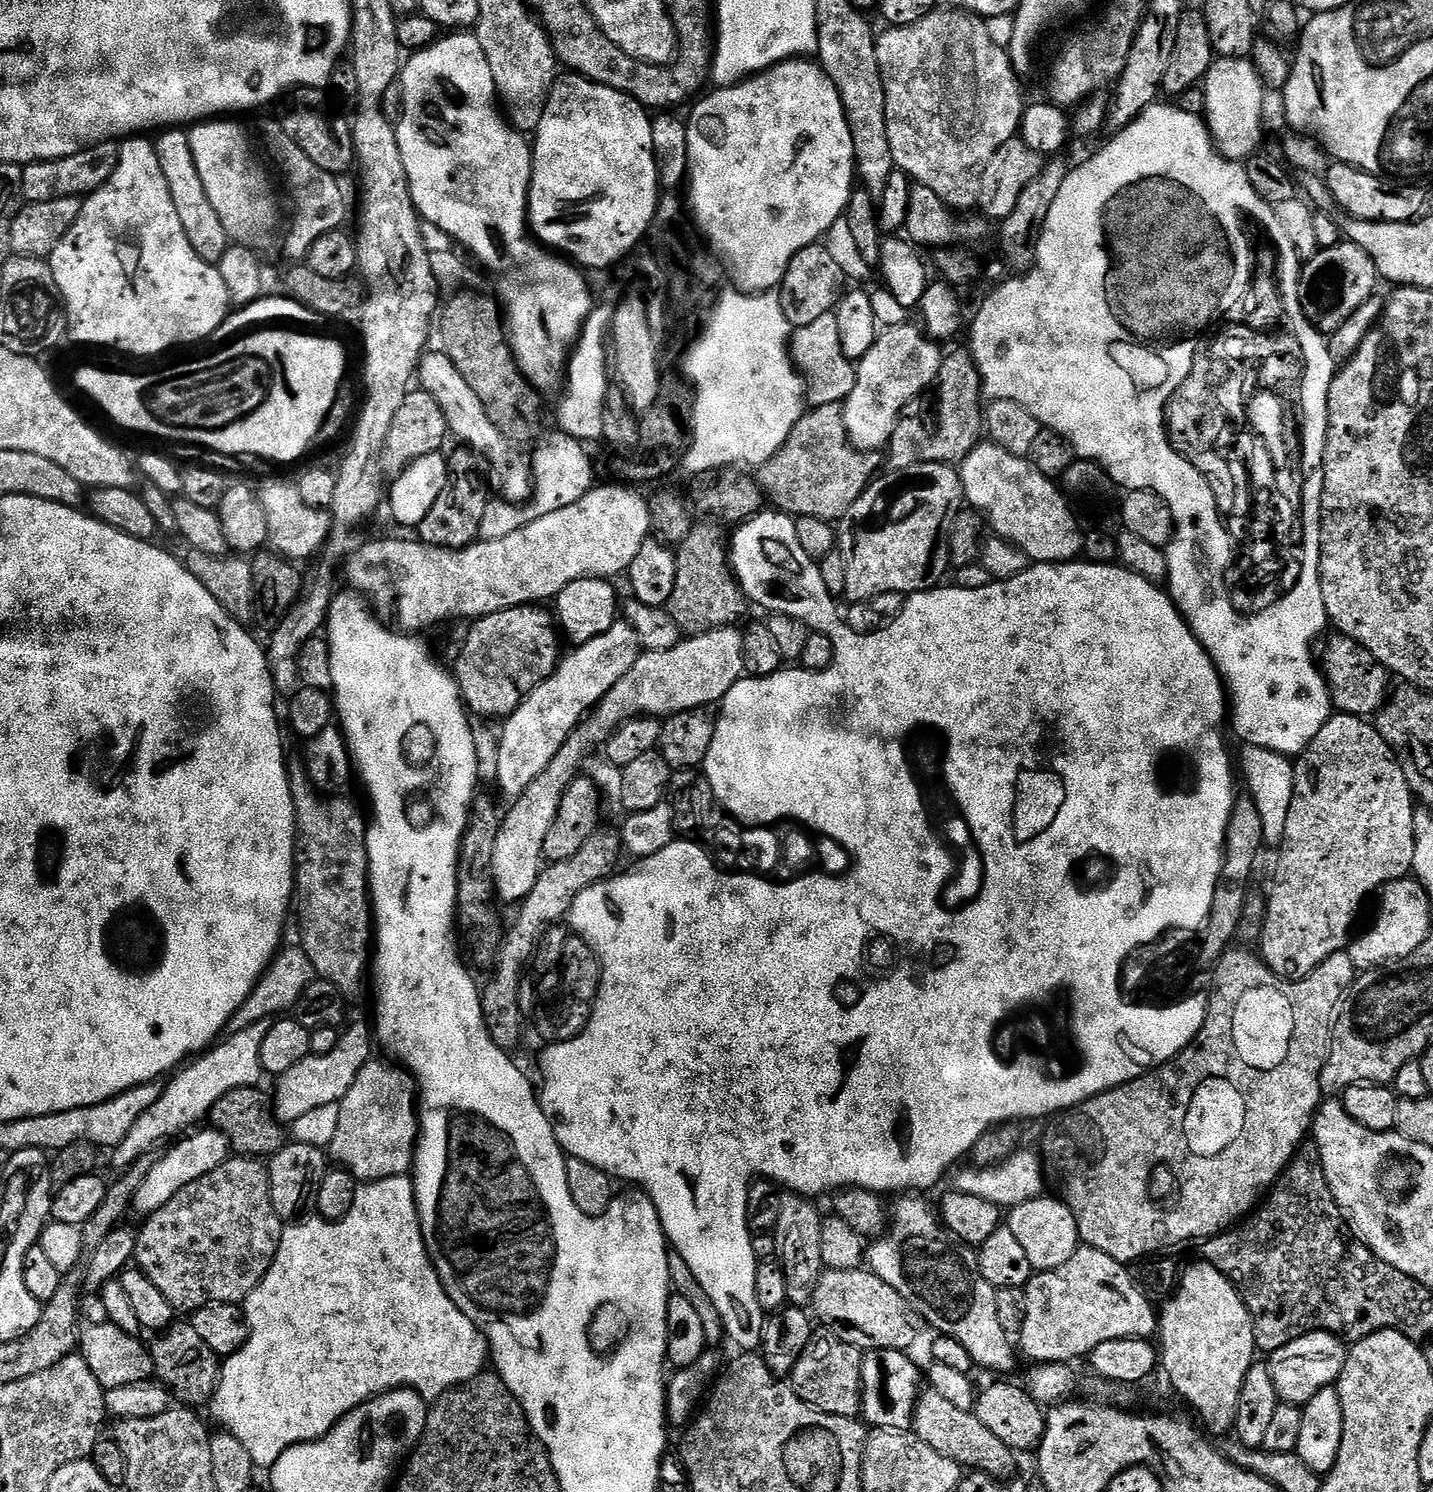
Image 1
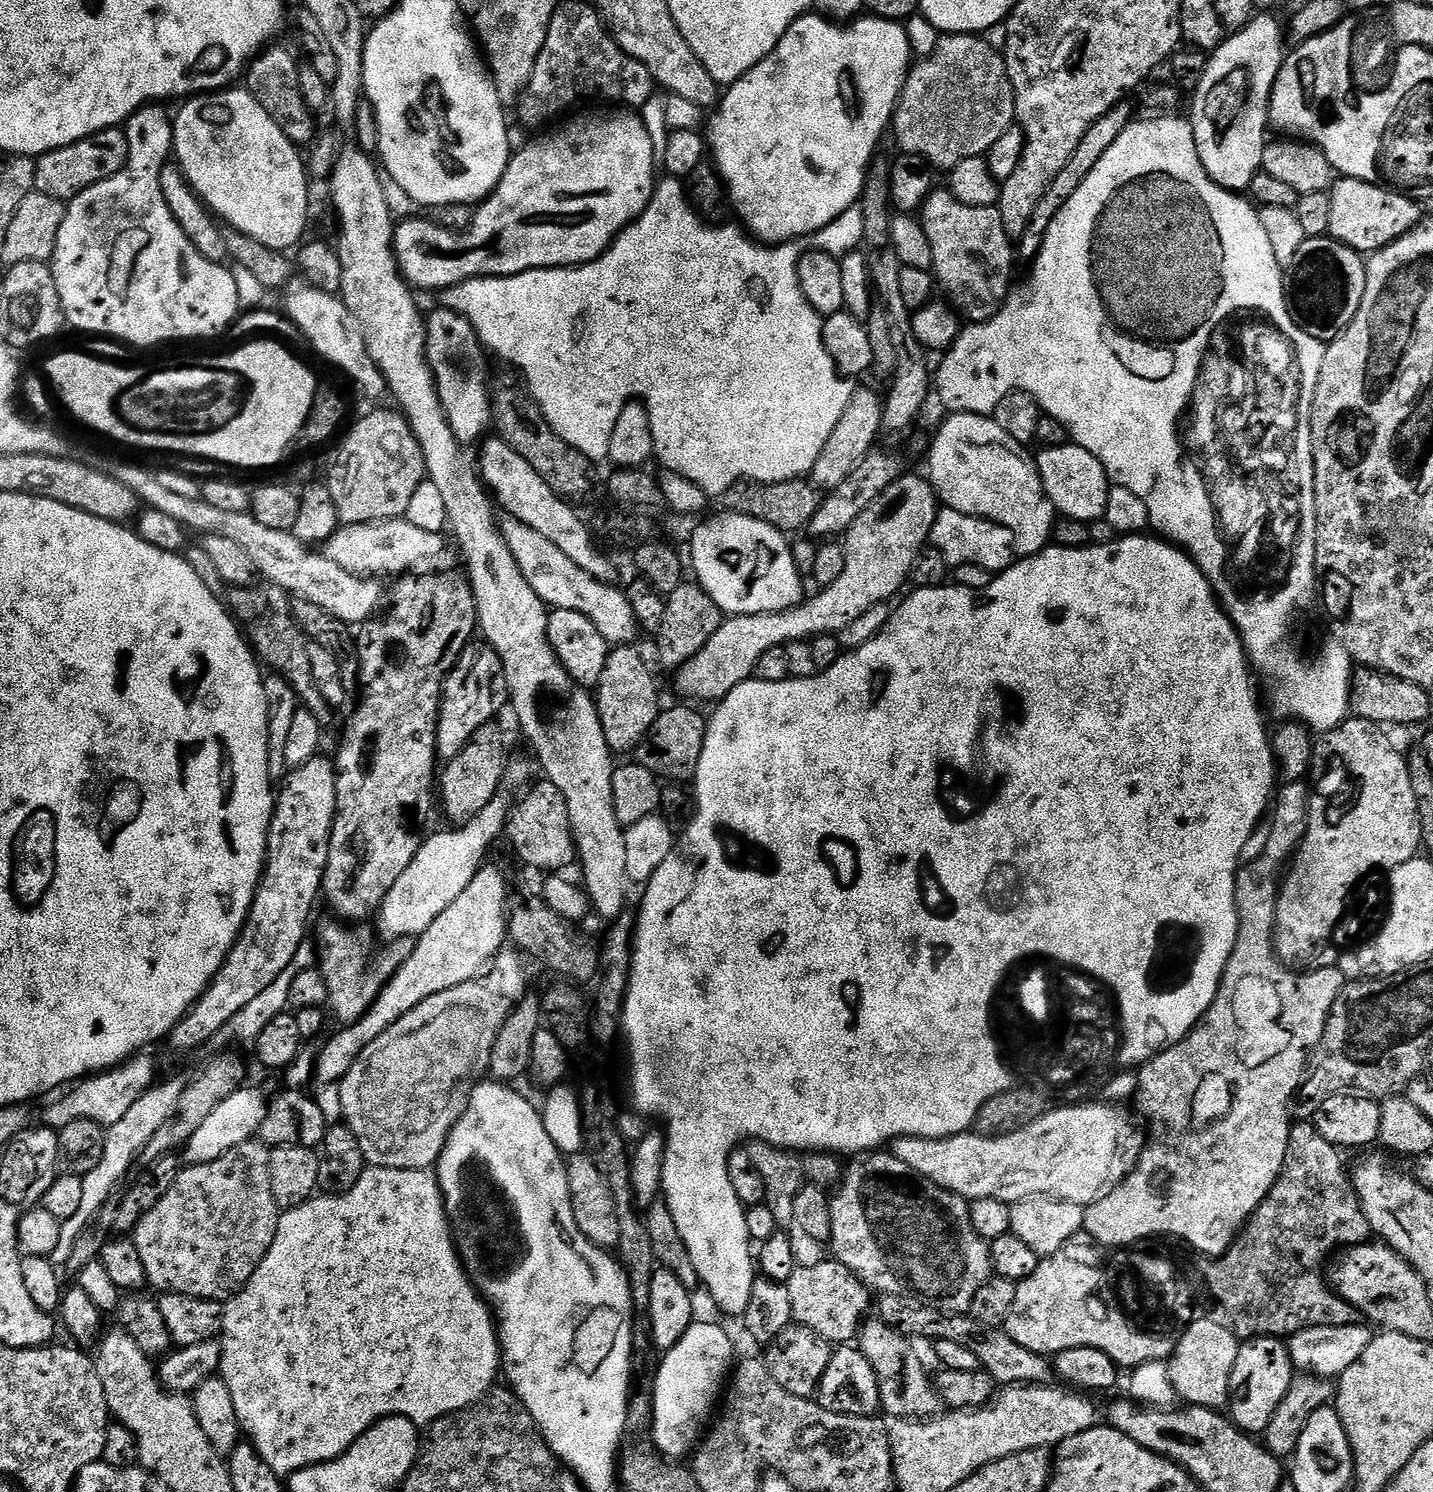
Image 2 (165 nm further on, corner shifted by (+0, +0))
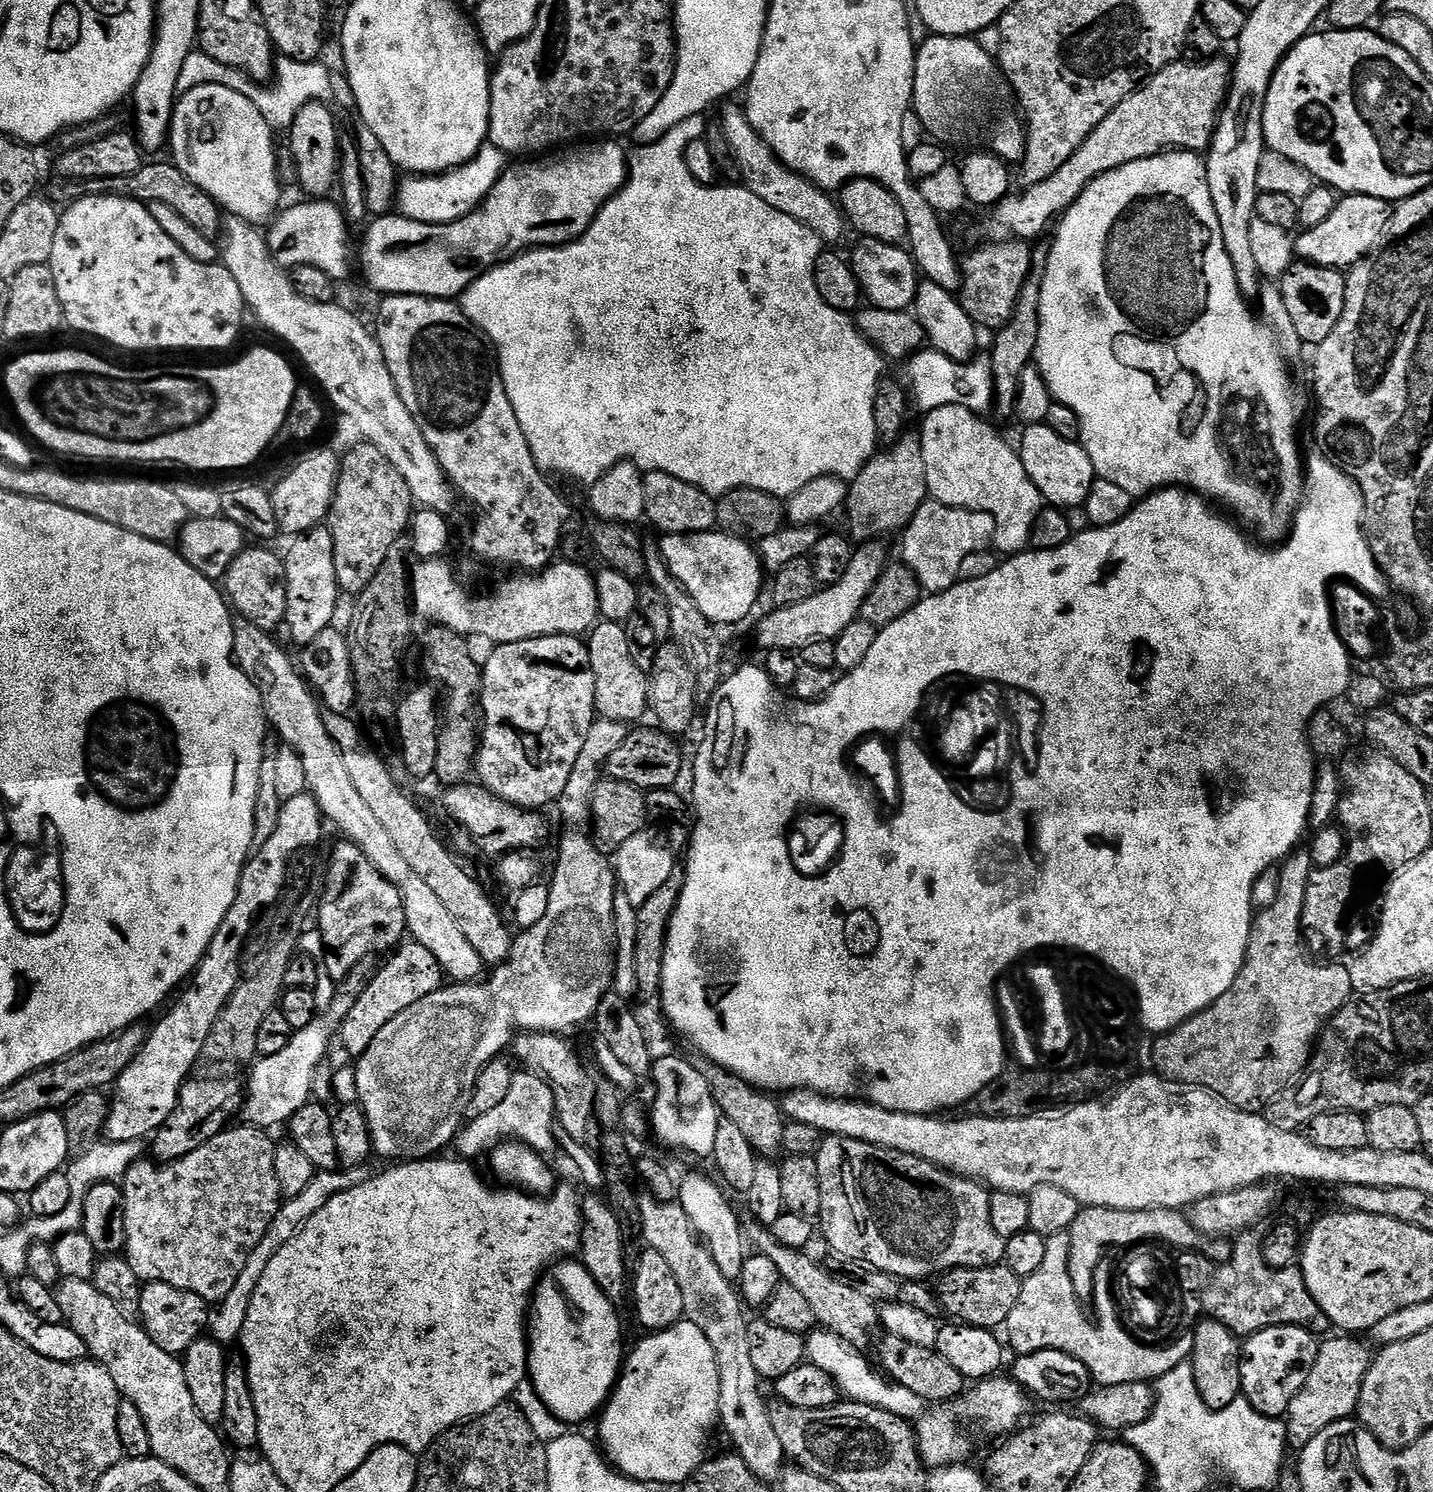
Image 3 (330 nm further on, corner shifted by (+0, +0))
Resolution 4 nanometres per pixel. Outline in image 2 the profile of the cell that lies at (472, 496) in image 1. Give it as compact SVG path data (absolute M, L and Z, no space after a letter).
M436 574L431 578L408 578L396 588L396 601L392 604L392 609L388 613L385 611L383 614L377 614L371 620L365 620L363 624L359 625L358 631L355 633L356 649L358 650L358 662L360 663L360 683L358 685L358 697L360 696L360 705L356 708L356 713L348 720L348 725L344 728L344 738L340 742L340 749L337 750L336 756L334 755L334 763L336 765L336 817L334 818L334 826L330 834L330 854L326 862L326 870L324 871L324 886L322 889L323 899L328 899L328 904L333 908L335 915L344 922L364 922L367 916L375 917L381 906L384 905L386 894L390 894L390 890L394 886L394 882L398 882L398 878L402 878L402 874L406 871L406 866L410 866L410 862L414 862L414 854L418 854L418 850L424 844L426 839L426 831L424 827L428 824L428 815L432 812L432 800L434 804L434 777L438 772L438 757L436 754L436 735L438 734L438 718L440 717L440 695L444 693L444 680L452 672L452 667L458 662L458 658L464 653L464 649L469 644L473 643L474 637L478 632L478 621L476 619L476 599L472 593L472 585L468 583L467 579L460 578L460 580L451 580L450 577L444 576L448 574Z

